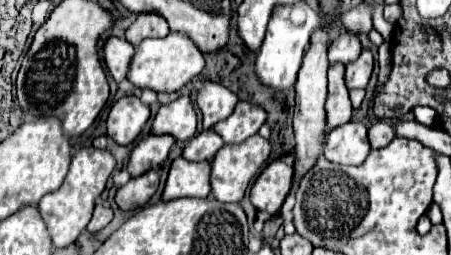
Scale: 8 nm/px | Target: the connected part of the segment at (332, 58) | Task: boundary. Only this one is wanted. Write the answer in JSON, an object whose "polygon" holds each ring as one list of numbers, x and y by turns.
{"polygon":[[342,32,330,46,328,46,328,62,330,64,350,64,358,58,358,54,362,52,358,34,352,32]]}

